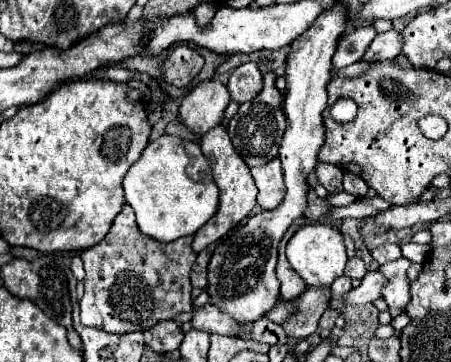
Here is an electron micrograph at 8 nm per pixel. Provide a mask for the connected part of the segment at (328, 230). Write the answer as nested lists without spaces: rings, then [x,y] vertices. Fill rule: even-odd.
[[[308,223],[302,225],[286,245],[286,257],[294,271],[308,283],[308,287],[328,287],[336,277],[344,273],[344,265],[348,261],[342,233],[336,225],[330,223]]]

